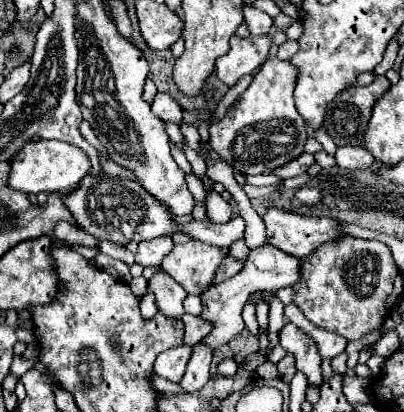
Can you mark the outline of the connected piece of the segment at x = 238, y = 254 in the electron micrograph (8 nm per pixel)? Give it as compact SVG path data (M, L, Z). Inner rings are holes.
M239 239L239 241L235 241L231 247L227 247L227 255L231 255L235 261L243 261L243 263L247 263L249 247L245 245L243 239Z

